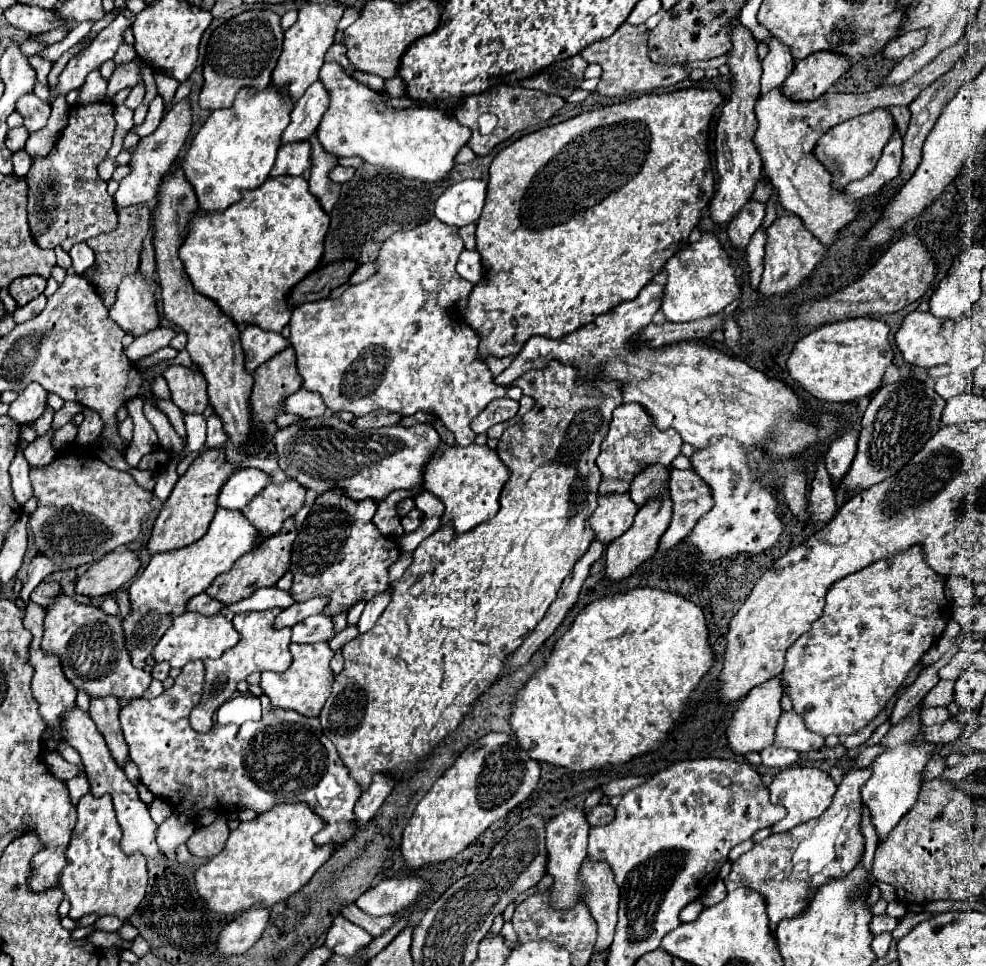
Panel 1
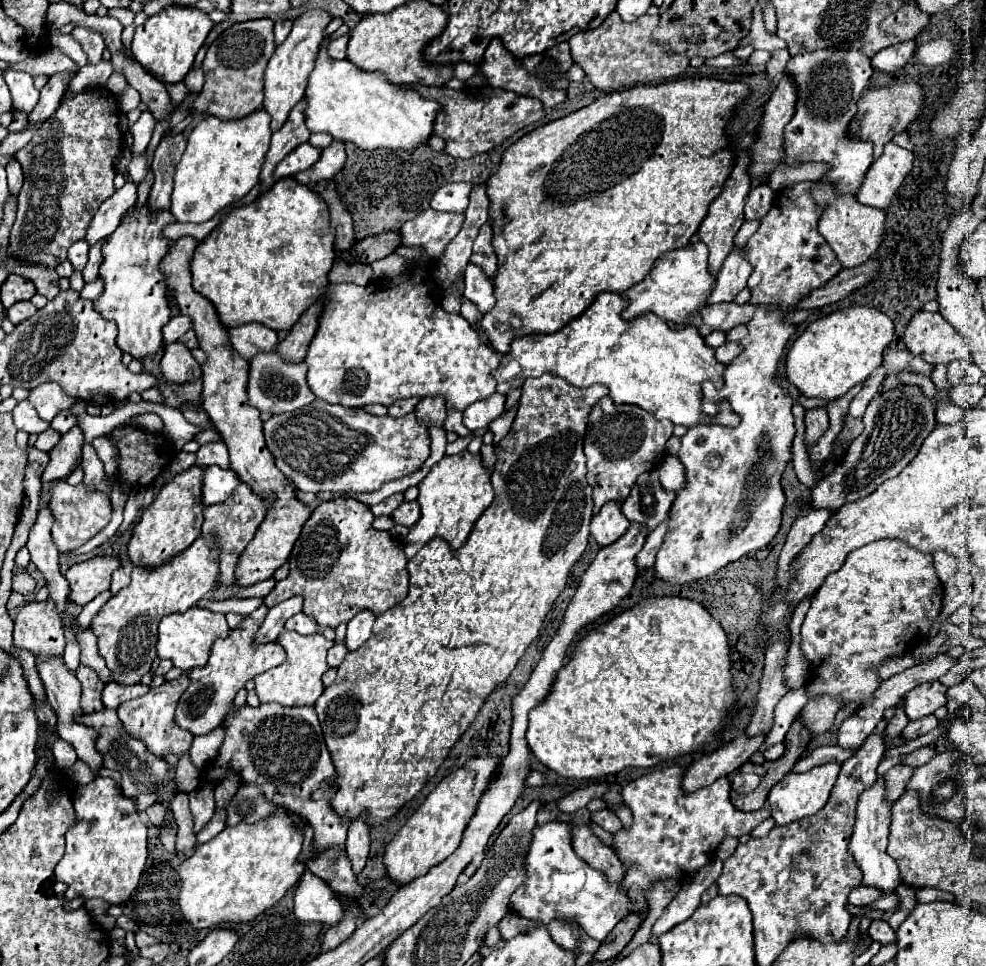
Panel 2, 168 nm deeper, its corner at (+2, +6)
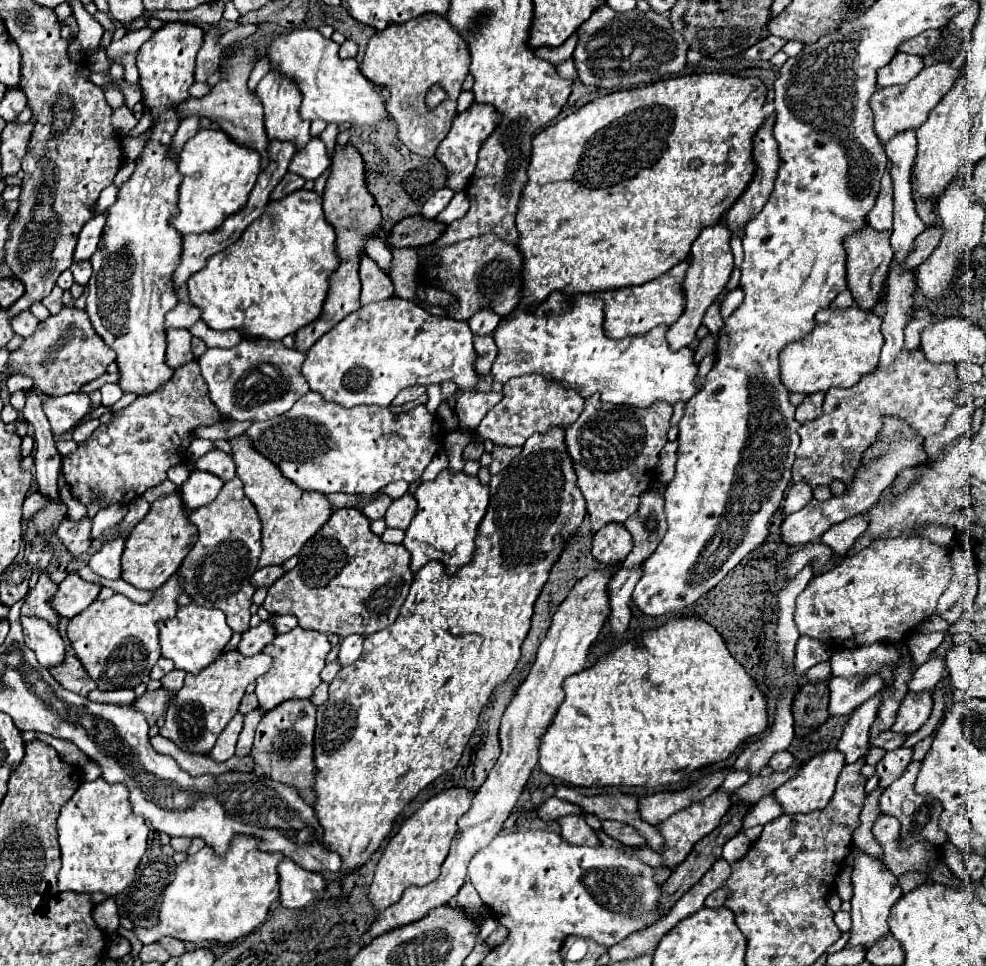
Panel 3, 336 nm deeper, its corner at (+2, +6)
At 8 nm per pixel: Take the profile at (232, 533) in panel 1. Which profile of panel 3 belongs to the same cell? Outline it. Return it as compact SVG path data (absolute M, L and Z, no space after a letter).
M171 576L149 604L135 604L123 594L113 594L109 600L95 600L81 614L73 616L67 626L67 638L75 650L75 656L83 664L87 676L95 680L99 690L135 688L151 672L161 658L159 650L159 620L169 620L177 612L177 596L183 592L183 580Z

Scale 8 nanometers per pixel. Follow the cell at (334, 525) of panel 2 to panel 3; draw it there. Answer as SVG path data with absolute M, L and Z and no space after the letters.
M341 508L333 510L329 522L319 534L309 540L301 554L299 564L285 572L273 586L269 586L269 594L263 602L273 614L291 614L299 620L301 628L311 628L321 634L337 634L351 636L375 634L395 622L399 610L409 594L409 586L413 582L413 572L409 568L409 552L403 544L383 544L379 536L369 530L369 520L357 508Z

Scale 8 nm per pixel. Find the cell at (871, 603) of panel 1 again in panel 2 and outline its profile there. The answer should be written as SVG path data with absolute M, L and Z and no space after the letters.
M877 540L877 542L873 542L873 544L863 546L861 550L851 552L849 558L847 558L847 564L843 564L841 570L829 574L827 580L823 582L823 586L817 590L815 598L811 600L811 608L809 608L807 616L805 616L805 622L803 622L803 626L801 626L801 652L803 652L805 660L807 660L809 666L811 666L811 678L809 678L809 683L805 685L807 696L809 696L811 700L813 700L813 698L821 698L821 696L831 696L831 698L841 700L843 706L845 706L845 704L851 704L851 702L855 702L859 708L871 704L871 702L873 702L873 696L875 696L875 690L877 690L877 688L881 686L881 682L883 682L883 680L879 678L879 670L877 670L877 668L879 668L881 664L885 664L887 660L891 660L891 658L899 658L899 656L907 654L907 652L913 650L917 644L921 644L921 642L925 642L925 640L929 638L931 626L933 626L933 622L937 620L937 616L941 614L941 608L943 608L943 602L933 602L933 596L935 596L937 592L941 592L941 588L943 588L943 586L941 586L941 582L939 582L939 578L937 578L937 574L935 574L935 568L933 568L933 556L931 556L931 554L921 554L919 550L907 546L907 544L901 542L901 540Z

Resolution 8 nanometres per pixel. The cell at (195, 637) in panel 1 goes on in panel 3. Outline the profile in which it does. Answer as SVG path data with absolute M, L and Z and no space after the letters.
M187 604L179 606L177 614L165 622L159 622L159 640L161 640L161 656L173 660L175 668L197 674L205 666L209 666L227 646L231 640L233 630L227 626L225 616L219 610L209 610L201 608L197 604Z

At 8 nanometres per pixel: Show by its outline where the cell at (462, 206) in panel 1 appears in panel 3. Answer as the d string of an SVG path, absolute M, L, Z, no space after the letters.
M447 188L437 190L437 192L423 204L421 214L423 214L425 218L437 218L437 214L449 204L451 198L453 198L453 192L451 192L451 190L447 190Z

